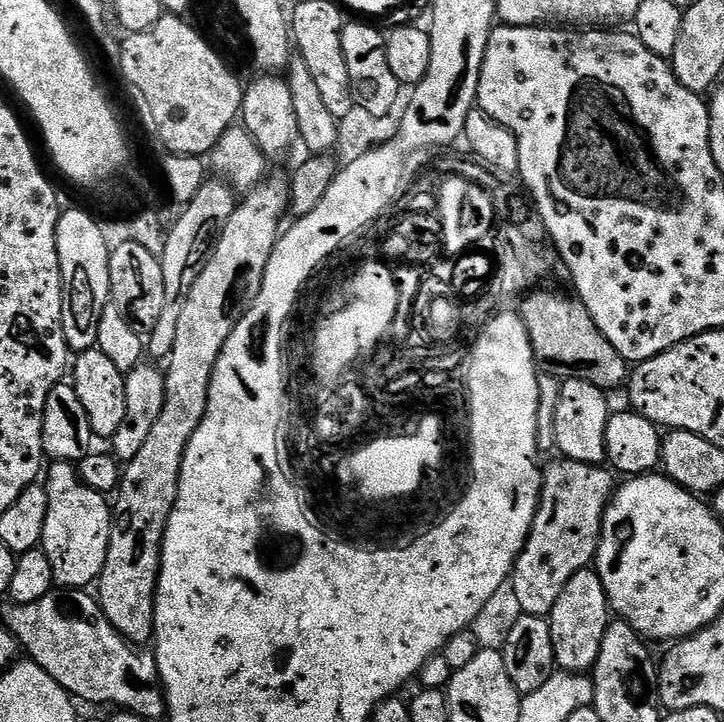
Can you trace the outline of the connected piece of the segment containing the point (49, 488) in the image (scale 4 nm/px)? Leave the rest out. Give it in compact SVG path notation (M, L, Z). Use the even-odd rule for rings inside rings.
M72 462L49 463L43 486L48 505L46 530L42 530L40 543L46 558L50 558L52 579L64 590L87 589L99 581L106 566L106 554L112 537L113 505L105 493L90 490L90 486L82 482L77 465Z

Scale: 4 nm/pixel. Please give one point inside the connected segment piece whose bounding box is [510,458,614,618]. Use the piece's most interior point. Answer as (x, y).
(565, 533)

